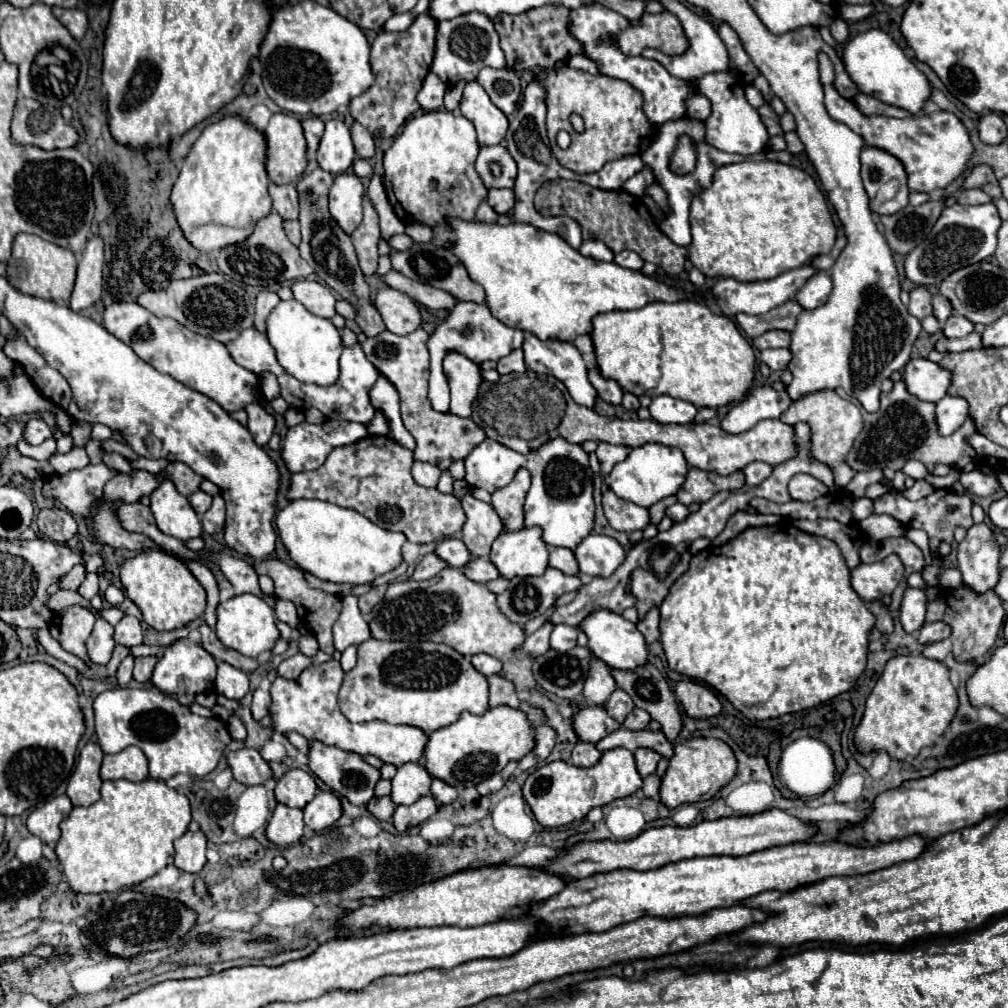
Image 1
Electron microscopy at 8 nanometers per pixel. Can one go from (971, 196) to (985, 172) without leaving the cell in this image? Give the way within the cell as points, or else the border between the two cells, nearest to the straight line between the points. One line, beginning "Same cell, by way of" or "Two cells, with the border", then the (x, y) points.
Two cells, with the border (961, 190), (981, 189), (983, 190), (983, 192), (986, 192), (992, 198), (992, 201)

